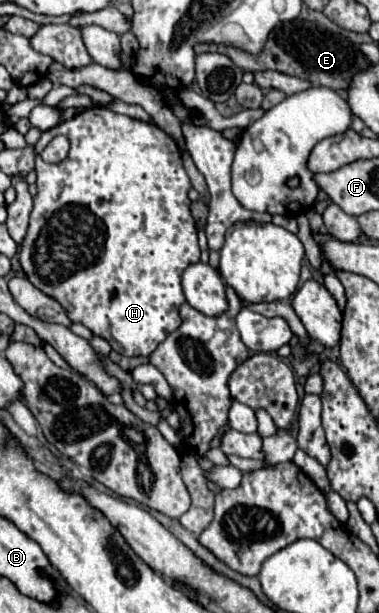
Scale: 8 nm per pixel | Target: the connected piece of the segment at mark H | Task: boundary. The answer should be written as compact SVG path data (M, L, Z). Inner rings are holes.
M88 107L78 111L72 119L58 123L56 127L52 127L50 131L44 131L42 137L38 139L38 143L34 145L34 149L38 151L36 155L36 175L38 175L38 193L34 197L34 209L30 215L30 227L28 227L28 235L24 239L24 243L20 245L20 263L24 273L28 275L30 283L36 285L42 293L54 297L66 311L66 315L70 317L70 321L82 323L86 325L94 335L104 337L114 351L128 355L128 357L138 357L138 355L150 355L172 331L176 331L180 327L180 315L178 315L178 307L186 301L184 293L182 293L182 273L188 265L198 263L200 261L200 247L198 247L198 231L196 231L196 223L194 217L190 213L190 199L188 199L188 191L192 189L192 183L186 175L186 169L182 165L182 153L178 143L168 137L158 125L154 123L144 123L138 119L132 119L128 115L120 115L114 113L106 107ZM56 135L66 135L72 141L72 147L68 151L68 157L58 163L58 165L50 165L44 163L40 157L38 149L44 149Z

